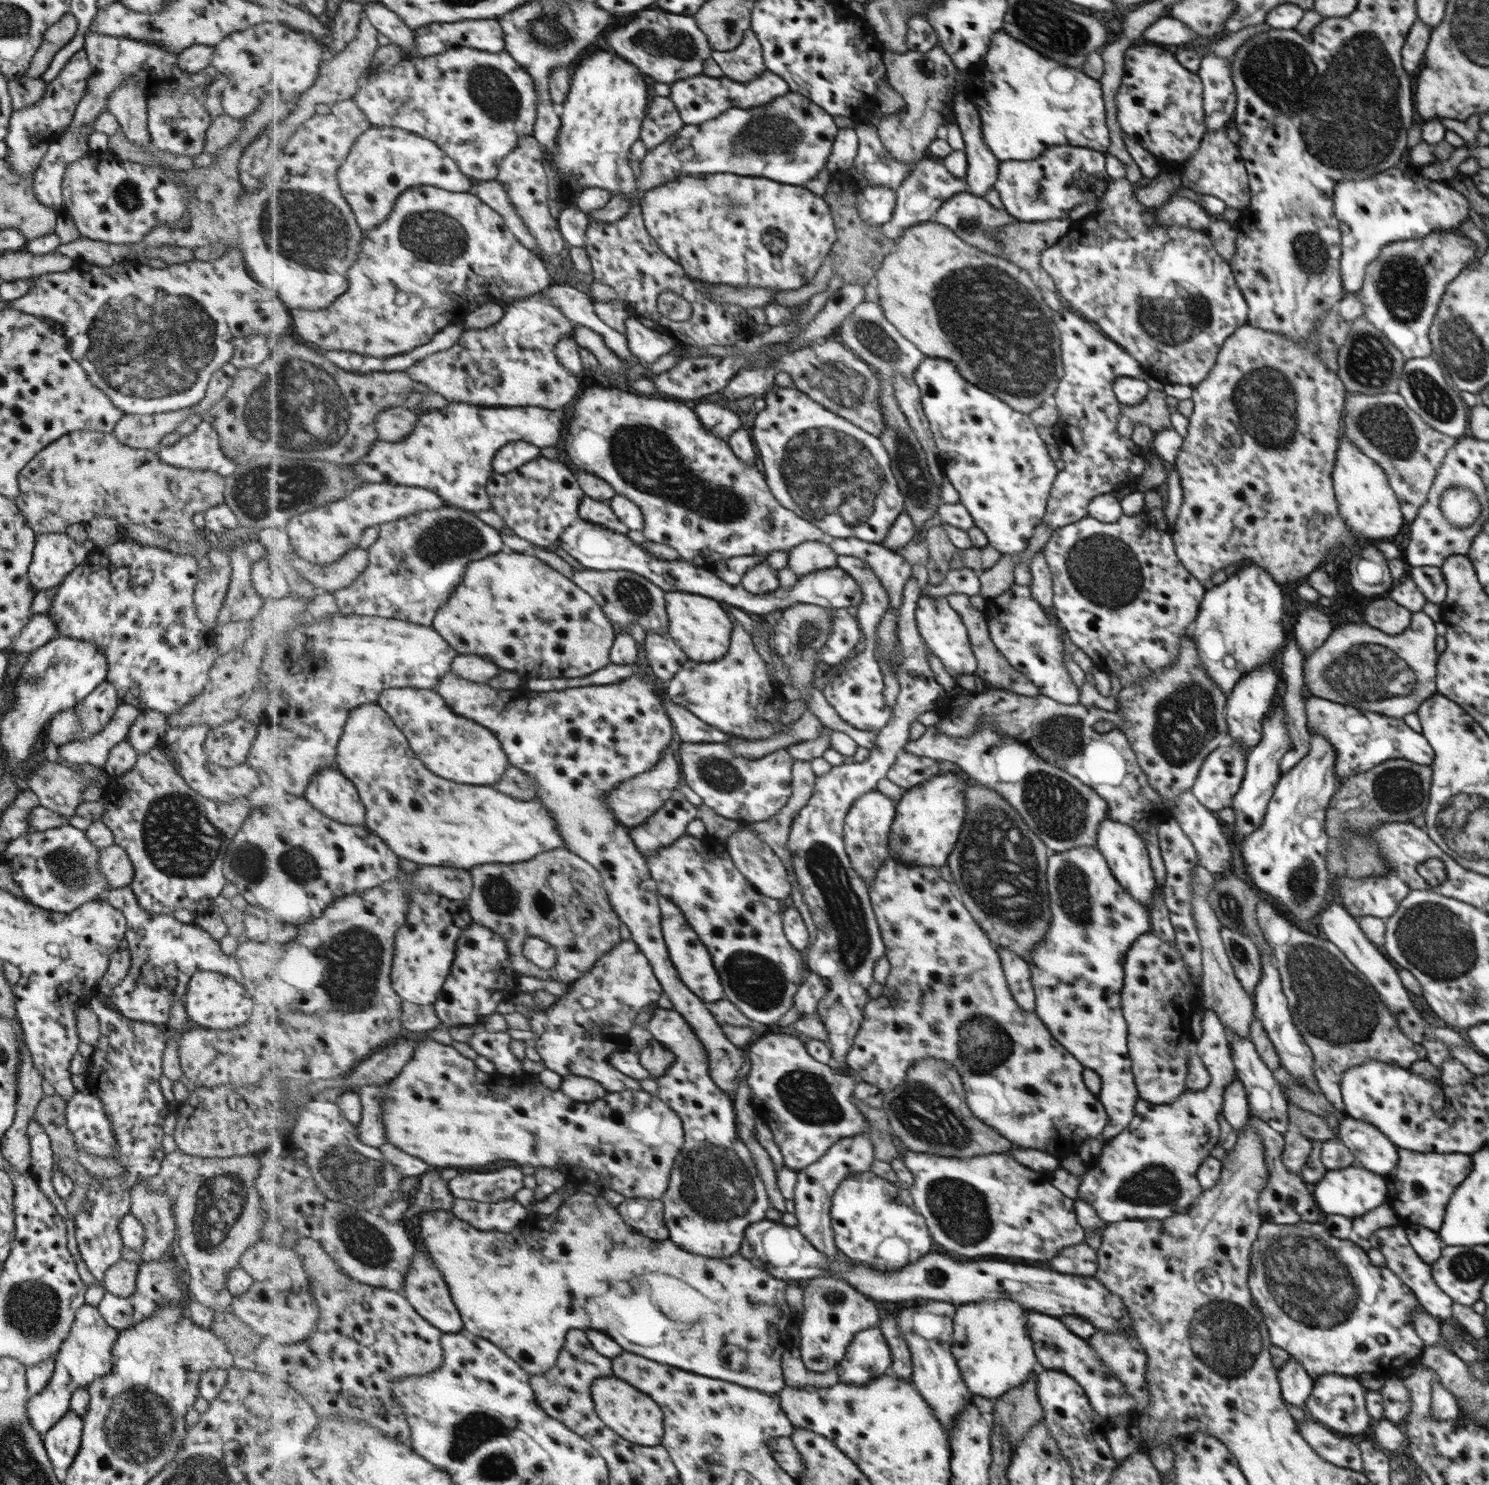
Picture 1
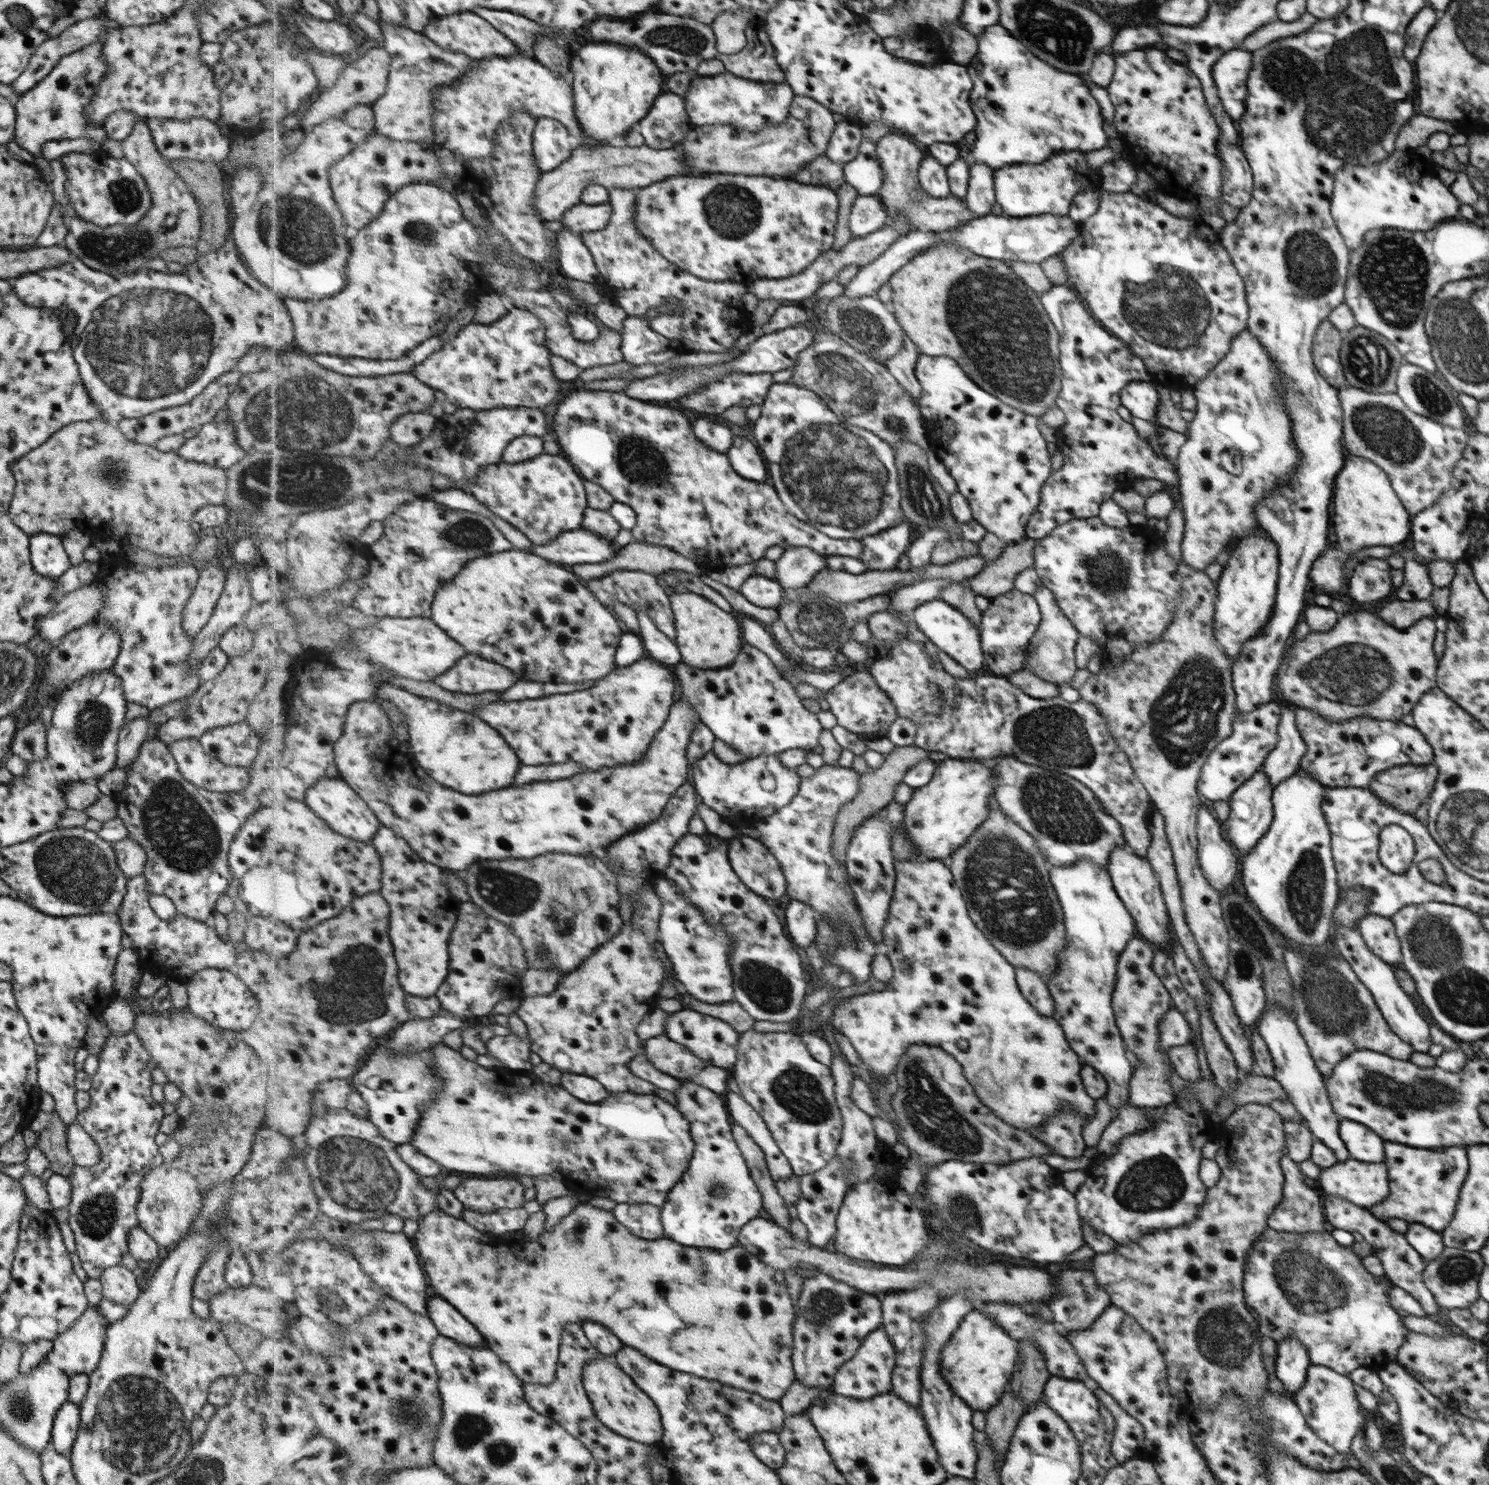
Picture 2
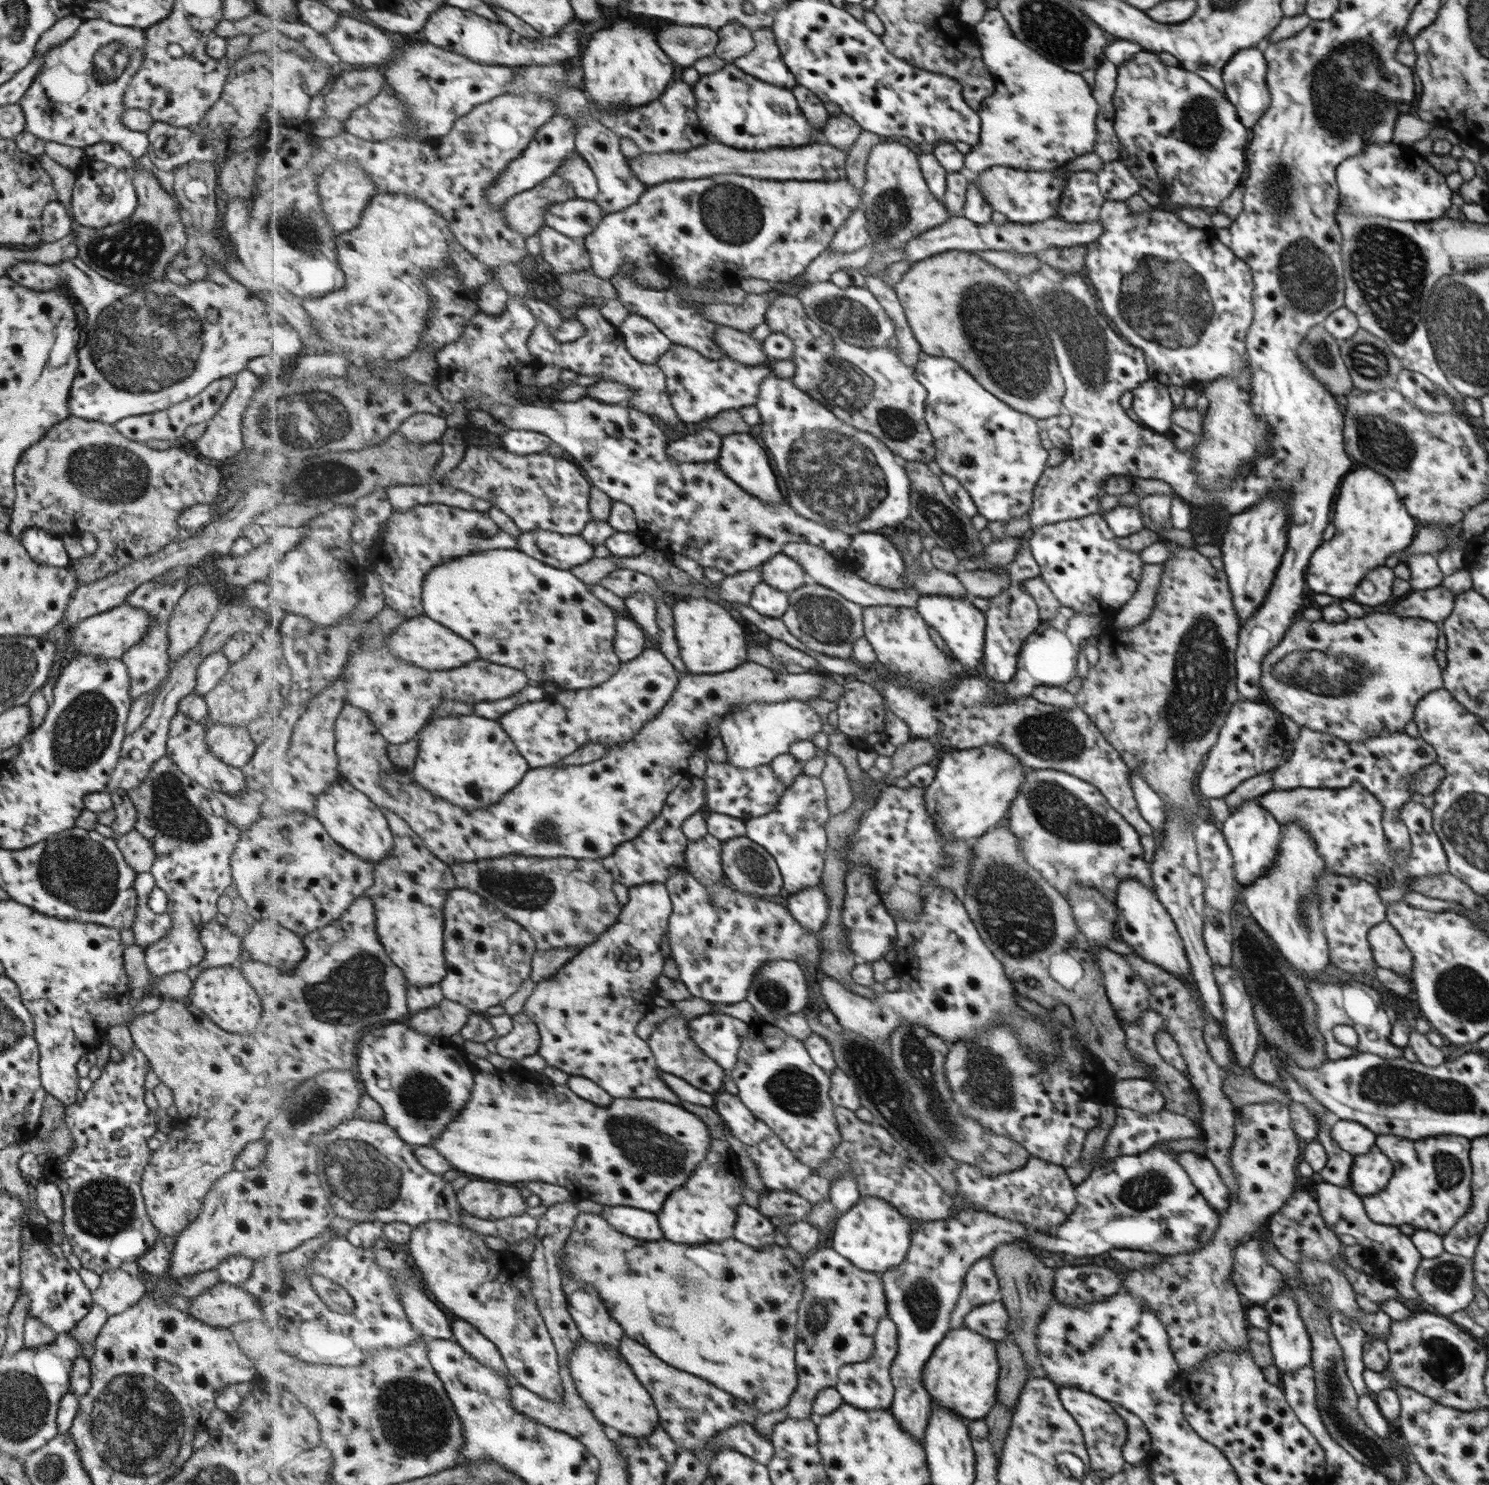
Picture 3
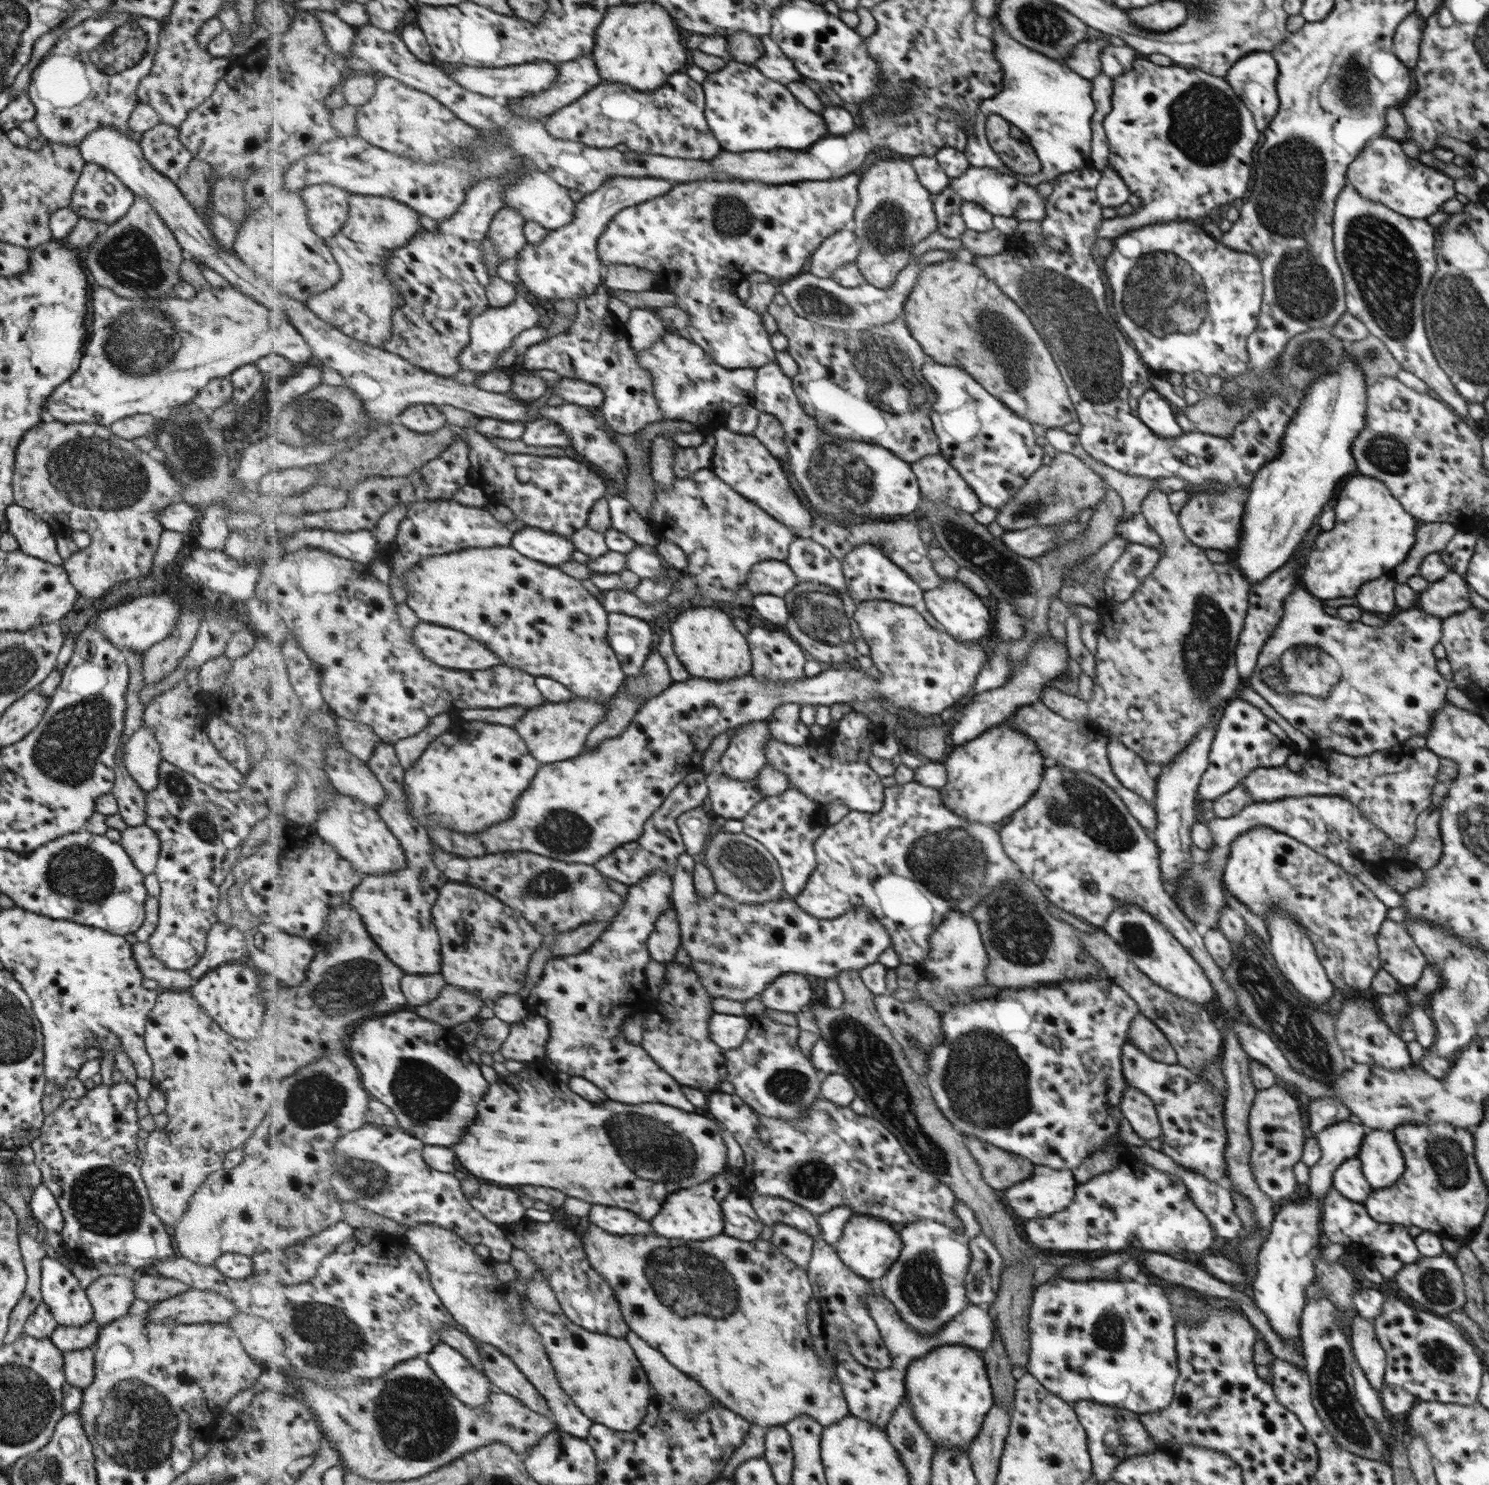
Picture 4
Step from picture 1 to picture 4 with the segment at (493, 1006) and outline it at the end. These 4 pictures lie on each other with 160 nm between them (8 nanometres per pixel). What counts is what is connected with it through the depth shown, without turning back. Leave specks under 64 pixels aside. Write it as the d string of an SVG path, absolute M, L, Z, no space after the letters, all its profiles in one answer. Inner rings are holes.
M459 882L442 886L432 915L442 942L442 973L447 983L481 997L488 1005L501 996L521 993L531 956L543 940L528 918L485 889Z

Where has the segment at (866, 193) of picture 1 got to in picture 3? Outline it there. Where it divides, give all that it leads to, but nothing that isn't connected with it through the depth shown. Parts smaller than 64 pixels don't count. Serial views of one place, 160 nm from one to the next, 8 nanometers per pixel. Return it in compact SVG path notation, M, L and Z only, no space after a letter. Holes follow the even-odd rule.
M863 205L858 208L847 220L844 226L837 231L830 250L835 252L857 252L871 242L872 233L868 229L868 213Z

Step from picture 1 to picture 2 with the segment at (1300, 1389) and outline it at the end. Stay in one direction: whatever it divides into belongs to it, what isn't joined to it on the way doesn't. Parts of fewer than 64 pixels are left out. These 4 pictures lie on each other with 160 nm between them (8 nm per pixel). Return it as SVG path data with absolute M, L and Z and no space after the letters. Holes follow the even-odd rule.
M1285 1338L1276 1342L1274 1374L1288 1396L1304 1386L1311 1361L1305 1347L1297 1339Z

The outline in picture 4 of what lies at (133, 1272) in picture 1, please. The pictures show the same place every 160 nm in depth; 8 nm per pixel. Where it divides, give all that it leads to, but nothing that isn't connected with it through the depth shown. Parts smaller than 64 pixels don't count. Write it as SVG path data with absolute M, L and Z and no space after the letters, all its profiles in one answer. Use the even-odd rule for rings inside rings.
M100 1275L84 1293L92 1306L94 1321L101 1327L117 1318L123 1317L133 1302L134 1279L123 1275Z

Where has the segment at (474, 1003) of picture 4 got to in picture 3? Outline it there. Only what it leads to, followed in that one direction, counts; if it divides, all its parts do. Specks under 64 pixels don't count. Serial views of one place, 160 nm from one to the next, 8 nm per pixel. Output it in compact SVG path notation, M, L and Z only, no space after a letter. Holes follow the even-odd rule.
M445 998L435 1008L425 1009L419 1014L411 1014L406 1023L425 1036L445 1039L461 1034L469 1021L470 1014L473 1013L463 1004Z

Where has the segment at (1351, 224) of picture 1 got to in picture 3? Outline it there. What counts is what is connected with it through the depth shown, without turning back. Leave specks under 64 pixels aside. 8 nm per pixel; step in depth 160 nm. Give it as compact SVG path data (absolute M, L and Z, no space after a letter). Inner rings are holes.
M1391 141L1389 143L1368 144L1367 148L1361 151L1359 155L1355 155L1349 159L1345 159L1336 168L1336 184L1337 184L1337 188L1340 191L1340 202L1341 202L1341 207L1338 207L1337 209L1343 209L1344 211L1349 211L1354 215L1382 216L1383 218L1388 218L1391 220L1398 220L1398 221L1423 222L1423 221L1430 221L1430 220L1441 218L1444 216L1445 212L1447 212L1448 208L1451 207L1451 202L1449 202L1449 200L1451 200L1451 190L1449 190L1449 188L1445 186L1445 180L1443 180L1443 175L1439 174L1439 172L1436 172L1432 168L1427 168L1425 172L1427 173L1423 174L1423 178L1421 178L1421 180L1417 180L1417 174L1415 174L1415 172L1411 172L1411 170L1407 170L1407 168L1403 168L1403 170L1399 170L1399 168L1397 168L1397 146L1395 146L1395 143Z

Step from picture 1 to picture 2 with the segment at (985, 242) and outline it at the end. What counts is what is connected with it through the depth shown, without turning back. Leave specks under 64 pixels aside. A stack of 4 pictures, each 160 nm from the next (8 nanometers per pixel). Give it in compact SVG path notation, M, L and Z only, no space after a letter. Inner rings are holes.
M892 131L885 135L877 143L877 154L880 159L881 169L885 170L885 185L878 192L881 200L887 208L891 223L897 219L898 214L904 214L910 222L910 226L920 231L953 231L963 226L975 216L961 197L950 195L945 198L933 198L924 191L920 184L920 167L925 158L923 150L917 148L917 143L910 135Z

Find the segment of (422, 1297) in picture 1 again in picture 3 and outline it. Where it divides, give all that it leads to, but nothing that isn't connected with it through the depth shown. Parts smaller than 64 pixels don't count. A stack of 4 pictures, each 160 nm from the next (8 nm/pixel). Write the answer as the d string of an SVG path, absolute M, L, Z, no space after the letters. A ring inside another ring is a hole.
M450 1314L450 1316L452 1318L452 1329L456 1336L455 1340L467 1352L472 1353L481 1364L495 1368L498 1372L504 1372L511 1379L511 1384L519 1384L512 1376L500 1349L492 1340L489 1340L489 1337L479 1332L478 1328L469 1321L458 1318L456 1315Z

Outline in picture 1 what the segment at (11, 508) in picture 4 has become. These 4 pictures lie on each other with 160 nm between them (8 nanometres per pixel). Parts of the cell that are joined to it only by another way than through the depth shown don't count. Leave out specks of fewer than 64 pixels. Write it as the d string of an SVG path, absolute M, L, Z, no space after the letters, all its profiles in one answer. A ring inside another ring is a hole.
M64 533L35 535L32 558L28 564L27 580L33 592L49 590L61 584L77 566L82 566L93 552L93 544L81 545Z

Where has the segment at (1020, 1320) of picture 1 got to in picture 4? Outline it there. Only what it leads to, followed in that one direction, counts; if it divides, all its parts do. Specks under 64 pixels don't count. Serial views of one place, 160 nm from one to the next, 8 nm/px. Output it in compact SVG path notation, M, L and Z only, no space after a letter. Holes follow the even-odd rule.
M944 1344L934 1346L933 1350L923 1357L914 1360L908 1368L906 1376L906 1394L908 1400L912 1401L912 1409L920 1425L928 1432L929 1438L933 1441L934 1448L942 1446L957 1446L967 1449L969 1443L980 1434L983 1426L984 1416L992 1408L994 1403L992 1385L988 1380L987 1368L984 1363L981 1351L969 1348L963 1344Z

